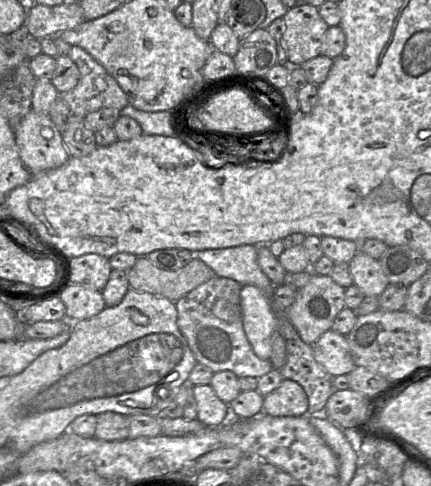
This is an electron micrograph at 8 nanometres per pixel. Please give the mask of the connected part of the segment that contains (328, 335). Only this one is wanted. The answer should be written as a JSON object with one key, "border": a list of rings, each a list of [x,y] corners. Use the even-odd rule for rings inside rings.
{"border":[[[330,329],[312,345],[314,358],[332,377],[348,375],[356,367],[347,336]]]}

